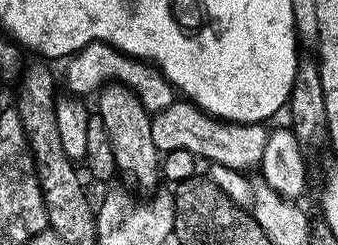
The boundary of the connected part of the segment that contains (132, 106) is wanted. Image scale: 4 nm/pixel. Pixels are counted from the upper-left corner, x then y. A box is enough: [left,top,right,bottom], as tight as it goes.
[99,86,163,193]

